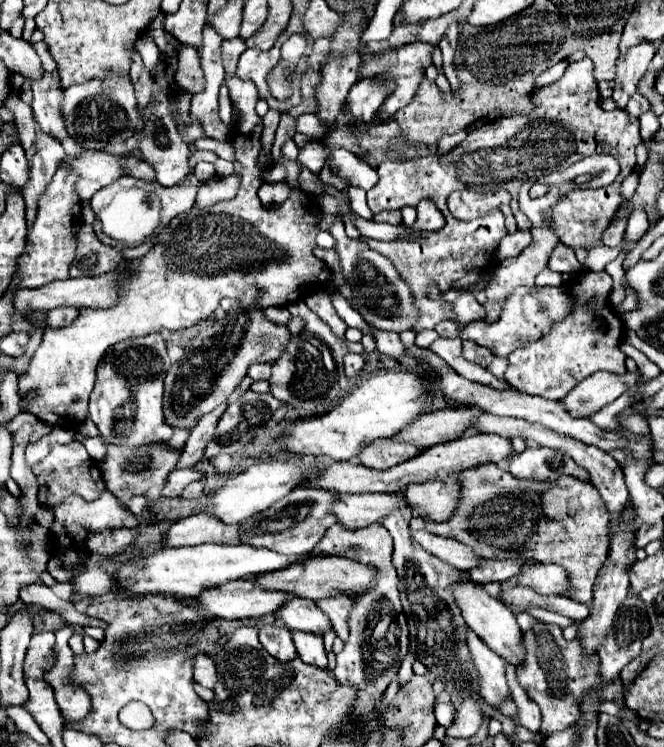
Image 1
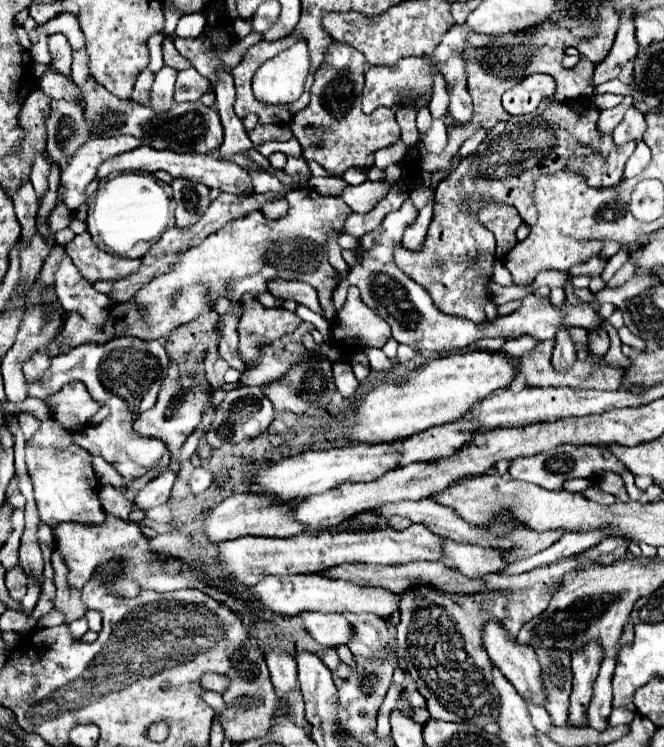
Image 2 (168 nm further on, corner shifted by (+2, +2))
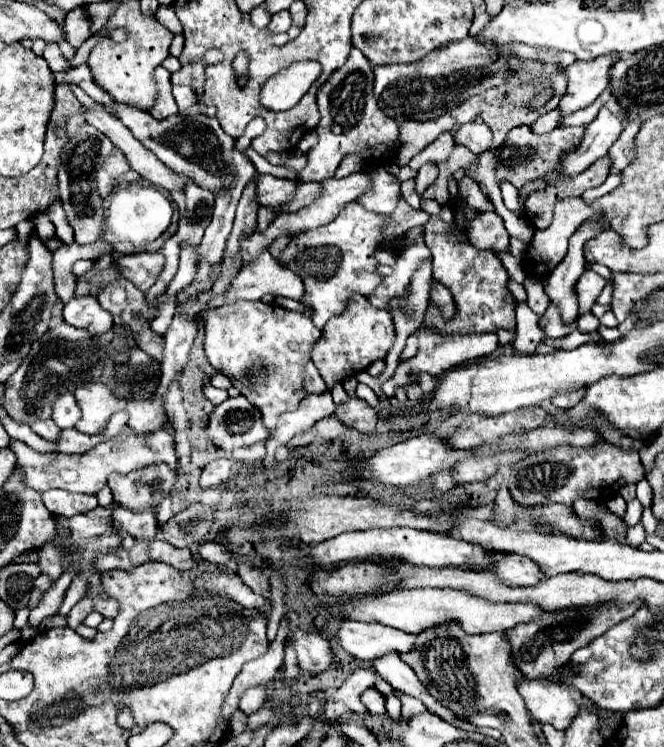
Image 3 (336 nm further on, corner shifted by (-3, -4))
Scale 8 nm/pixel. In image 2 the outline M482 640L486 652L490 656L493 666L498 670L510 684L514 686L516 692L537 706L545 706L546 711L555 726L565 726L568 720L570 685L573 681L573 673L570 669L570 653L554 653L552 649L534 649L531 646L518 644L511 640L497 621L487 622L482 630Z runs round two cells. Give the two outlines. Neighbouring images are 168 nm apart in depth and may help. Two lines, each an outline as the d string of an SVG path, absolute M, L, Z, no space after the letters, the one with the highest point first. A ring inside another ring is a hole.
M497 621L487 622L487 625L482 630L482 634L484 648L486 648L486 652L488 652L493 666L497 666L500 673L510 681L510 684L514 686L516 692L526 702L537 706L545 706L548 702L547 692L541 680L541 666L535 649L511 640L510 636L507 636L506 630Z
M552 649L535 650L541 666L541 680L547 692L546 711L555 726L565 726L568 720L570 685L573 673L570 669L570 653L554 653Z

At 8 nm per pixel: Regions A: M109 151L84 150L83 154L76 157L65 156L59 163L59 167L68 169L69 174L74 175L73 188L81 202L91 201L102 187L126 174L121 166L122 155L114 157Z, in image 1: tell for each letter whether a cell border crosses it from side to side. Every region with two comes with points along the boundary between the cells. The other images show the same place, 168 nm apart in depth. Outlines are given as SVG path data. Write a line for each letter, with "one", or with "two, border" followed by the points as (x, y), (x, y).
A: one

